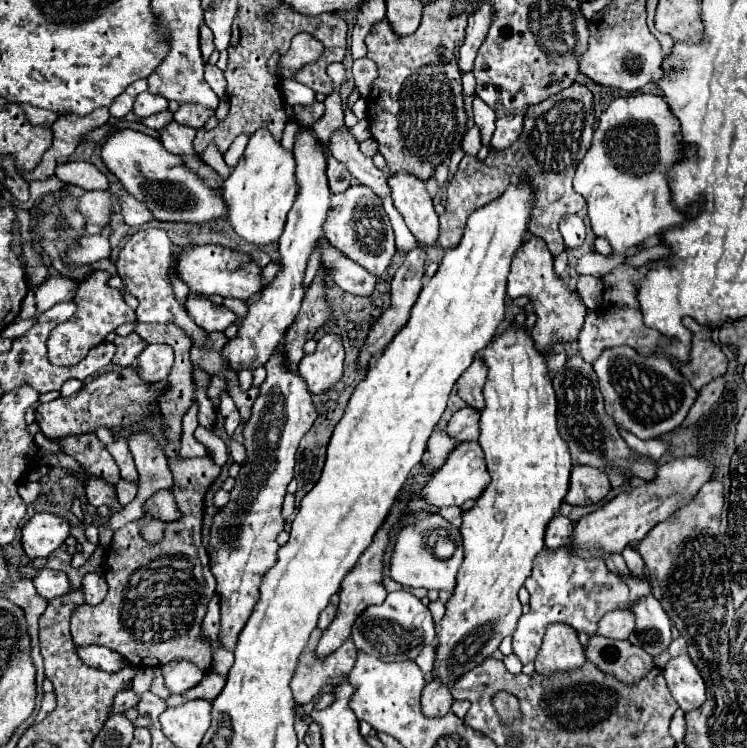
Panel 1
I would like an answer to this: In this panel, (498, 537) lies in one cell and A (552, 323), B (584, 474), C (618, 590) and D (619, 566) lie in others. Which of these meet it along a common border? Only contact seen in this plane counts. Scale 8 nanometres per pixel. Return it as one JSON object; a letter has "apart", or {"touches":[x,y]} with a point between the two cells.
{"A":{"touches":[534,343]},"B":{"touches":[568,483]},"C":{"touches":[532,566]},"D":"apart"}

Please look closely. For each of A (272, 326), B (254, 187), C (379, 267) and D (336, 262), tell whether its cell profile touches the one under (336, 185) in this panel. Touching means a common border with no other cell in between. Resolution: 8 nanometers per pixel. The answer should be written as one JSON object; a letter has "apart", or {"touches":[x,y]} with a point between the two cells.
{"A":{"touches":[326,175]},"B":"apart","C":{"touches":[344,190]},"D":"apart"}

